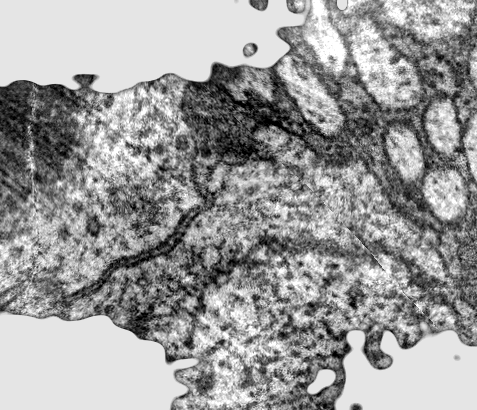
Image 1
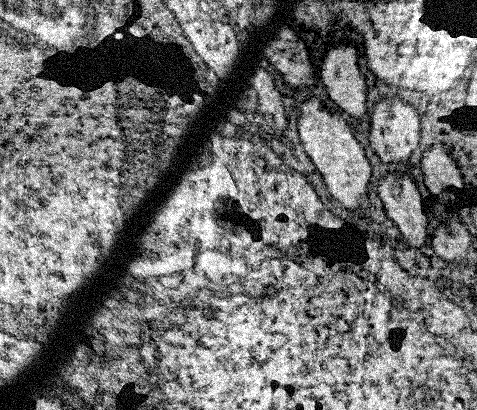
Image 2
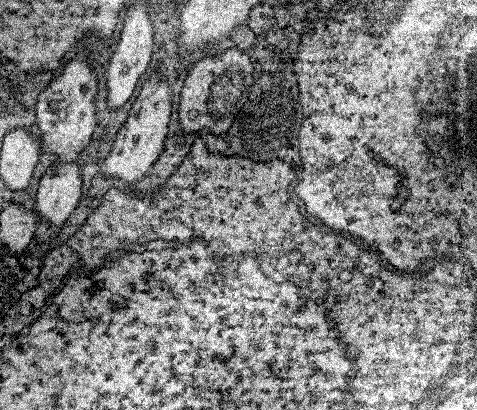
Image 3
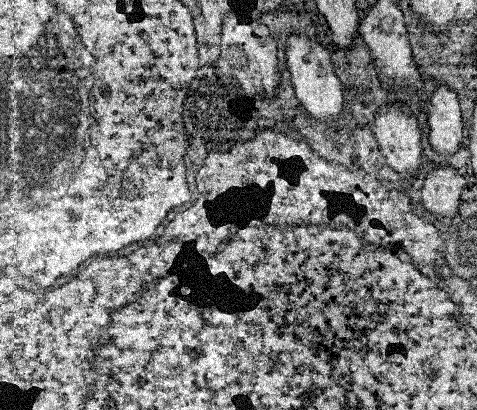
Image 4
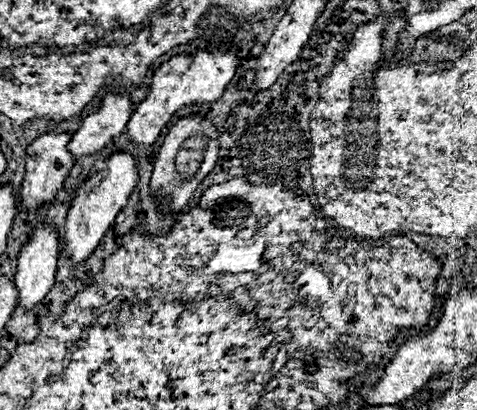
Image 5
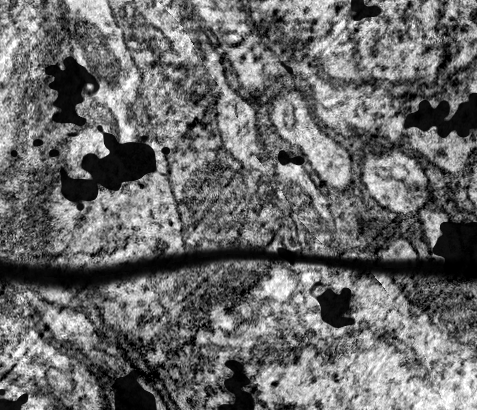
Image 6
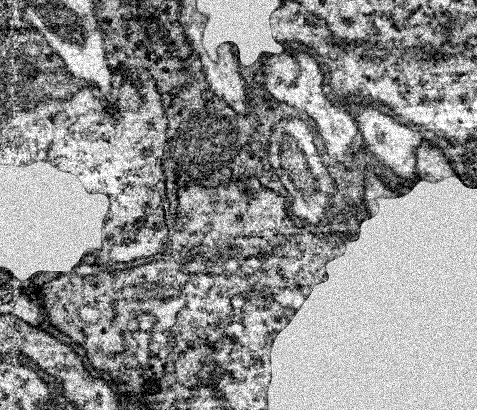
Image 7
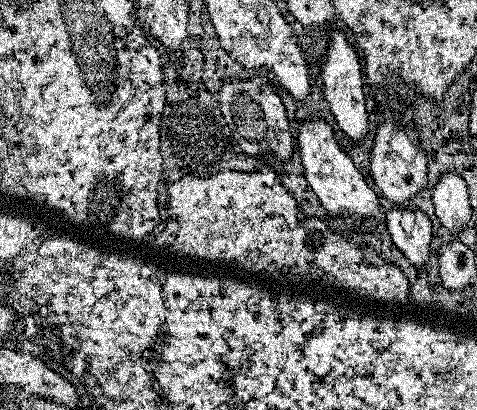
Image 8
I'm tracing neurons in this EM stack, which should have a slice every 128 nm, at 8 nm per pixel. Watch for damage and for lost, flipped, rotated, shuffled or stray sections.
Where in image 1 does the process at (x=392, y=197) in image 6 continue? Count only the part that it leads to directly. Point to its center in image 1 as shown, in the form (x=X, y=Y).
(x=331, y=54)

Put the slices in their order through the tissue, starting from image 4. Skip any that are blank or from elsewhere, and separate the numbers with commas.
4, 1, 3, 8, 2, 5, 7, 6

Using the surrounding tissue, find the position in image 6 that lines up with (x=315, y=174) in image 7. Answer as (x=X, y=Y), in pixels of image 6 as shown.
(x=303, y=190)

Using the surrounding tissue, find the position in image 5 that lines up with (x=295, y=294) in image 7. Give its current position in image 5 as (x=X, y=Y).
(x=172, y=316)

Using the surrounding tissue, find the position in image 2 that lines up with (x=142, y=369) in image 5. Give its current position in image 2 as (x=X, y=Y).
(x=313, y=337)

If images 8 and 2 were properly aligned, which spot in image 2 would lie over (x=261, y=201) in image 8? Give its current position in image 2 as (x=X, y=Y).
(x=245, y=157)

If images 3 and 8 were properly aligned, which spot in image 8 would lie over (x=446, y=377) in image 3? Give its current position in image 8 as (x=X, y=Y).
(x=43, y=363)

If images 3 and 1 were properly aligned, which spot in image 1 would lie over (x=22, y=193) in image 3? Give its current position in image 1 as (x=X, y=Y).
(x=449, y=176)

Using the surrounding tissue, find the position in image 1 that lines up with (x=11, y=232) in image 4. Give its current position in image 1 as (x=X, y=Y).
(x=34, y=254)

